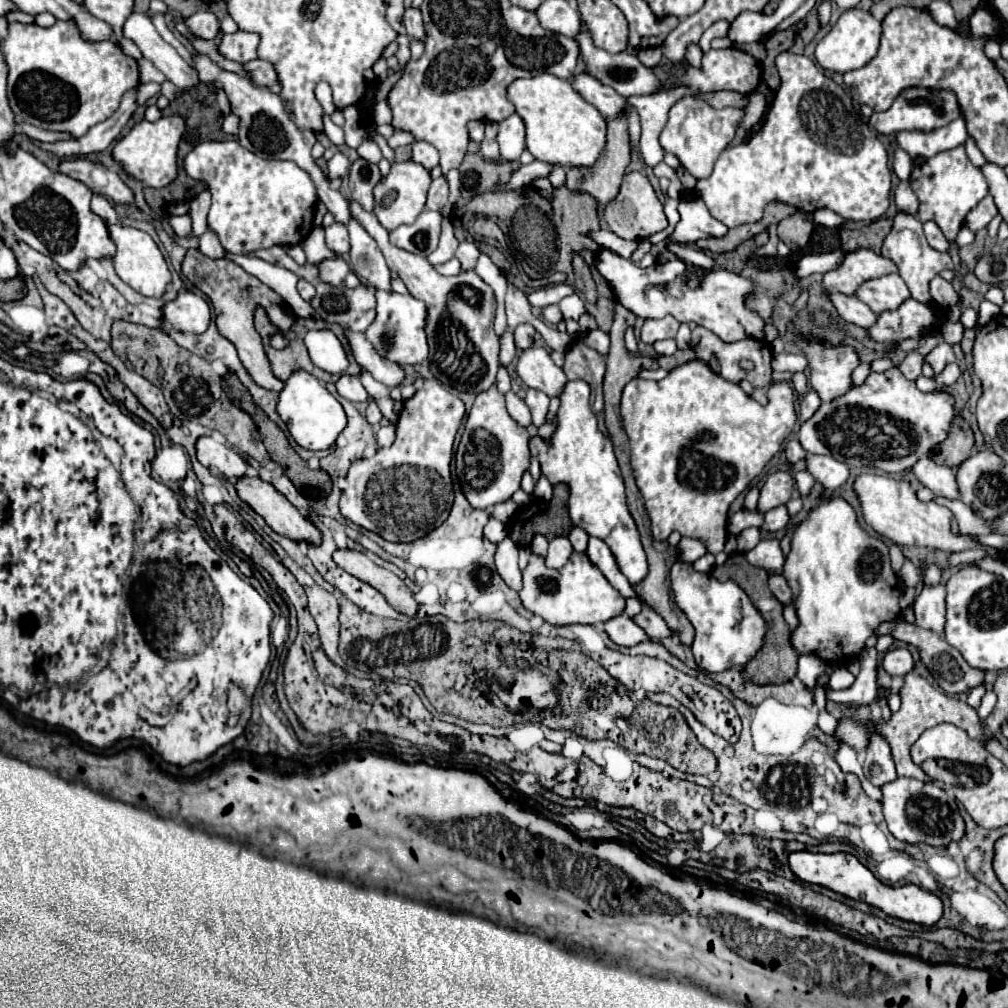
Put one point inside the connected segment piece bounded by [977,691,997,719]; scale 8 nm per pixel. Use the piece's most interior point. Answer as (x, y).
(988, 703)

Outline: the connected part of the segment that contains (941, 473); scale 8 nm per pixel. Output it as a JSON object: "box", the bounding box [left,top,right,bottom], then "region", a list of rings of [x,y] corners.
{"box":[911,457,959,499],"region":[[[923,457],[913,465],[911,471],[935,495],[943,495],[943,497],[949,497],[949,499],[959,497],[957,483],[955,483],[955,471],[951,467],[937,465],[931,457]]]}

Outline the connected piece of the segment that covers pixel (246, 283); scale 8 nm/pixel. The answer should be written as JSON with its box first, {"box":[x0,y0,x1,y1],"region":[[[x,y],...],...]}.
{"box":[183,249,293,391],"region":[[[189,249],[183,261],[183,275],[195,285],[199,287],[211,301],[215,307],[215,323],[219,327],[219,333],[223,337],[227,337],[239,353],[241,363],[245,365],[245,369],[249,371],[249,375],[253,377],[253,381],[257,385],[261,385],[263,389],[271,389],[271,391],[281,391],[285,387],[285,383],[281,379],[277,379],[271,371],[269,365],[269,357],[263,349],[263,339],[259,335],[259,331],[255,329],[253,317],[255,317],[255,309],[263,307],[271,319],[271,323],[281,331],[281,333],[289,333],[291,325],[293,325],[293,315],[287,313],[285,309],[285,301],[267,285],[263,285],[257,277],[249,275],[247,271],[243,271],[237,263],[227,261],[227,259],[211,259],[205,257],[203,253],[199,253],[197,249]]]}

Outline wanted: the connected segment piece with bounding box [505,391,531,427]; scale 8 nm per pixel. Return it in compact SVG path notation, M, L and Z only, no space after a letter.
M509 391L509 393L505 395L505 399L507 399L507 411L509 411L509 415L511 415L519 425L527 427L527 425L531 423L531 413L529 413L529 407L525 405L525 401L523 401L521 397L517 397L513 391Z

